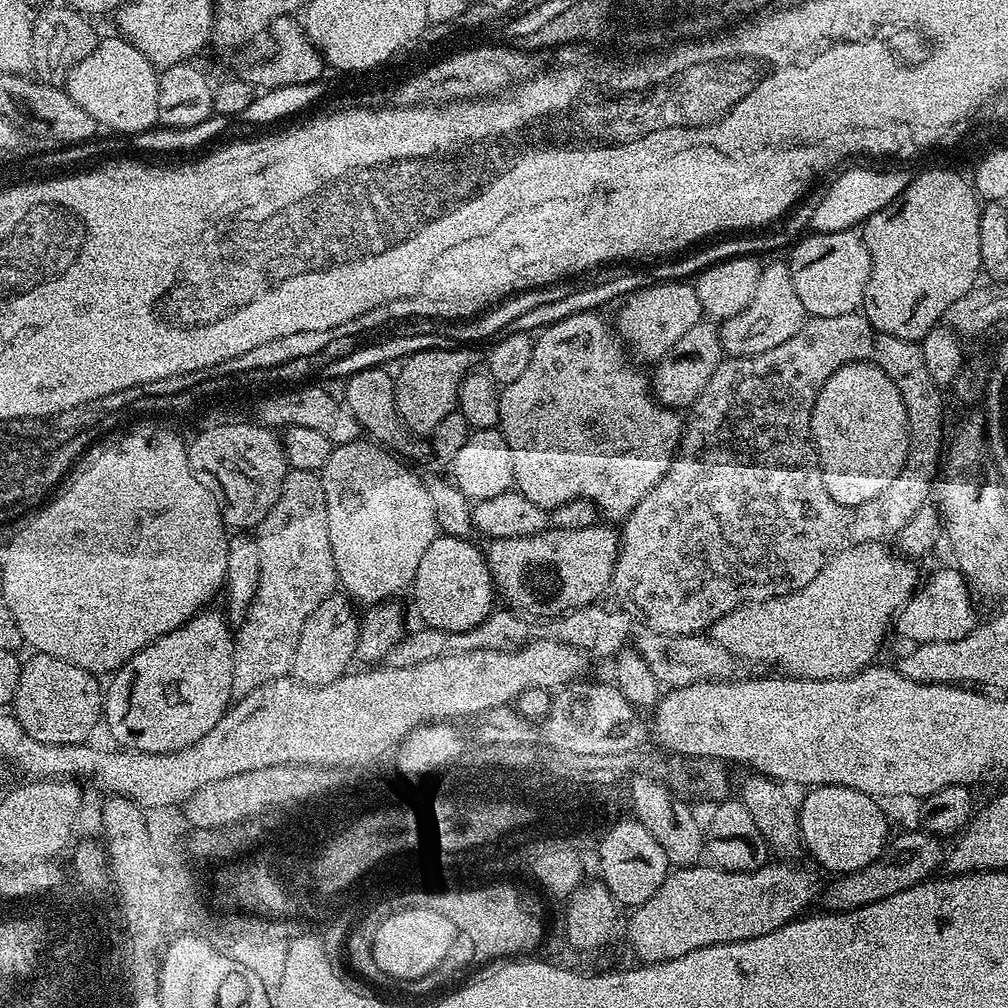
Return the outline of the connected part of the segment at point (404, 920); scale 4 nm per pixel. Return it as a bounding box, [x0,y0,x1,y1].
[372,906,458,982]

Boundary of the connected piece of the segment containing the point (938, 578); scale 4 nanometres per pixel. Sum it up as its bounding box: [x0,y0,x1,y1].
[894,566,975,644]

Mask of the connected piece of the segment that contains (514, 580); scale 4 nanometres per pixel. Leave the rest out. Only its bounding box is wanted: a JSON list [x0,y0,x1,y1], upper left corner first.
[486,522,621,618]

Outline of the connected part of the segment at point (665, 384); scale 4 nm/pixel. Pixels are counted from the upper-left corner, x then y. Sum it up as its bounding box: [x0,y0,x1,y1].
[654,320,724,409]

